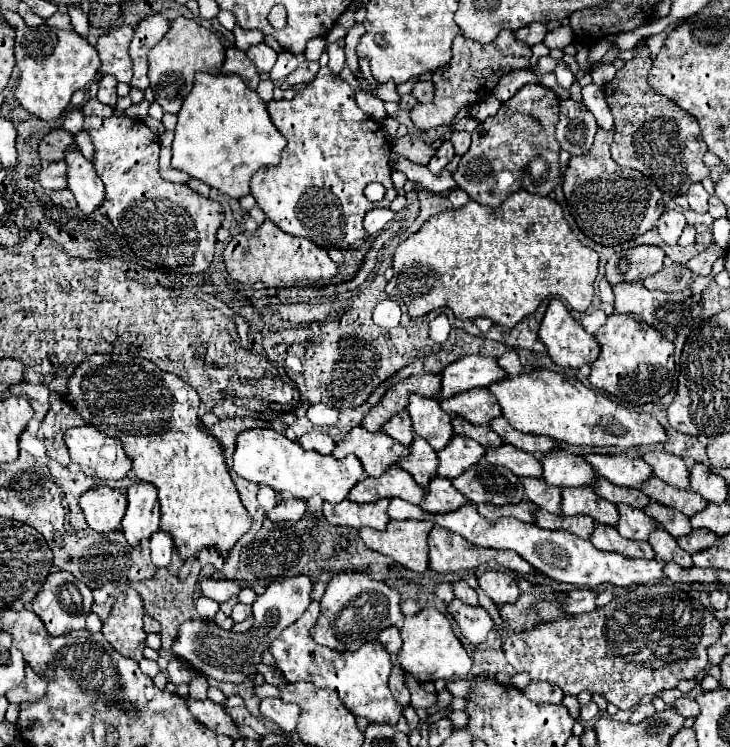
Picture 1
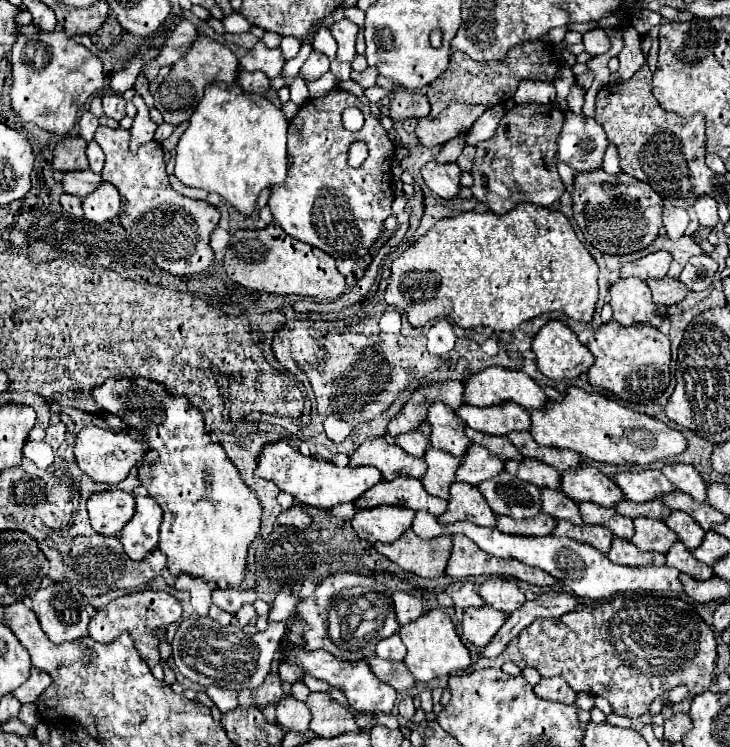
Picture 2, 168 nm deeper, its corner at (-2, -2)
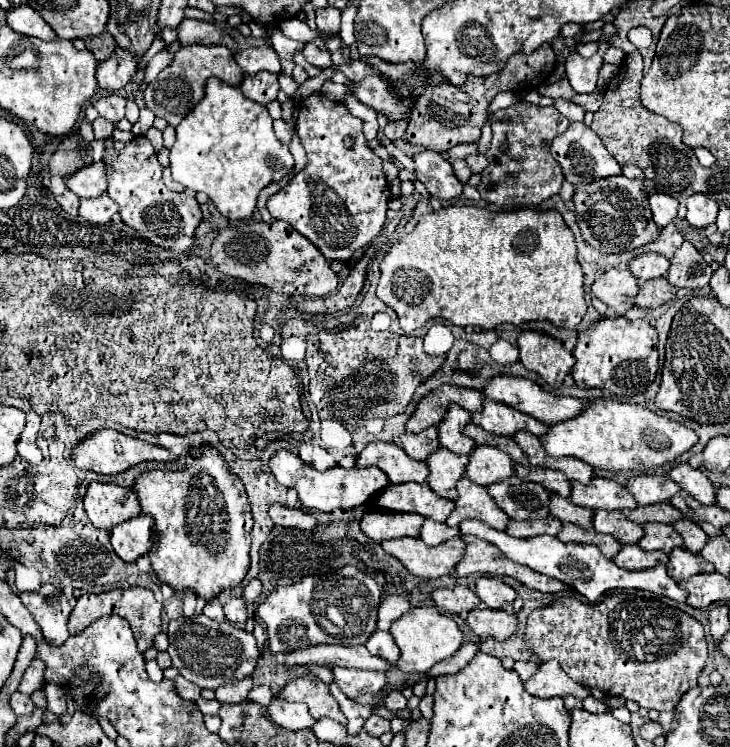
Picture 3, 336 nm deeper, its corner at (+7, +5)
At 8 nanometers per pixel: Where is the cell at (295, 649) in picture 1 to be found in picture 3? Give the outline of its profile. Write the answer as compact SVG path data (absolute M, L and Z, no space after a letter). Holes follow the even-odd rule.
M335 667L333 673L335 673L335 683L351 699L361 693L377 695L385 687L385 673L363 671L363 669L361 671L359 669L343 669L343 667Z

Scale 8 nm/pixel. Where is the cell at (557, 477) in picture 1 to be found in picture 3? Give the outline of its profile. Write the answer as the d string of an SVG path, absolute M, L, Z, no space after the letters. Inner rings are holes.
M595 477L591 485L583 485L579 481L573 483L573 491L569 497L575 505L587 509L607 509L607 511L623 511L635 509L637 501L633 495L613 479Z

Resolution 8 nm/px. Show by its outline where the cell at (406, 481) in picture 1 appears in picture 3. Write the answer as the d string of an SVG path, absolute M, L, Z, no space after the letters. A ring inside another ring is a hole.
M403 483L403 485L391 485L389 489L383 489L375 503L389 509L389 511L401 511L401 513L419 513L433 521L445 521L455 507L453 501L437 497L437 493L429 485L419 483Z

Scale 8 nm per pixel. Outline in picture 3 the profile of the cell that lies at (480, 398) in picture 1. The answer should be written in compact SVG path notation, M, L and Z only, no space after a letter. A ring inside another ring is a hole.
M485 399L483 401L483 411L473 413L473 423L481 425L485 431L493 435L507 435L513 437L519 431L529 431L537 437L547 435L547 425L537 421L535 417L527 417L527 413L521 413L517 409L511 409L505 403Z

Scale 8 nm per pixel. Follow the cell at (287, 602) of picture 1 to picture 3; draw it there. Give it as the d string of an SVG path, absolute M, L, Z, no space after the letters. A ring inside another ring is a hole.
M205 615L179 617L169 623L167 635L171 641L167 653L173 659L173 667L179 669L185 679L197 683L201 689L217 689L221 685L245 679L255 671L259 659L255 637L243 629L229 627L229 621L215 623Z

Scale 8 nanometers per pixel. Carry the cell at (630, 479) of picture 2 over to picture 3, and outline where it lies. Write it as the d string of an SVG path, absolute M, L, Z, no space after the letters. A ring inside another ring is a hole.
M637 475L627 483L629 493L637 499L639 505L655 505L669 501L681 487L667 475Z

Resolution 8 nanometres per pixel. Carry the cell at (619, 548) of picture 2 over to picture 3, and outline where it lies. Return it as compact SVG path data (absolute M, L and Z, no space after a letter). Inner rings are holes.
M623 545L613 561L623 569L641 571L655 565L667 565L669 557L663 551L643 551L639 545Z

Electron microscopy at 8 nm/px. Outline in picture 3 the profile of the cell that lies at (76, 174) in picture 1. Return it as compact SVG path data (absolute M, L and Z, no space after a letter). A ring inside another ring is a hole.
M107 195L97 199L81 199L79 207L79 215L89 223L109 223L117 211L119 211L117 203Z

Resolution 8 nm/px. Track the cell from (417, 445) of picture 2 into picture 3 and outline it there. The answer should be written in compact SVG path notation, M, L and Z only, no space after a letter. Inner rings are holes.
M433 427L433 429L425 429L421 433L405 433L401 437L401 441L403 441L403 449L409 457L413 457L417 461L425 461L429 457L429 453L439 447L439 433Z

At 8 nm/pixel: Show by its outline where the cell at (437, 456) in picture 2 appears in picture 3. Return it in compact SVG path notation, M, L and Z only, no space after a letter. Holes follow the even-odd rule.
M439 447L437 451L433 451L427 459L427 465L431 469L429 475L429 487L445 499L455 501L457 493L455 493L455 485L457 481L463 477L465 467L467 467L467 459L463 455L455 455L443 447Z

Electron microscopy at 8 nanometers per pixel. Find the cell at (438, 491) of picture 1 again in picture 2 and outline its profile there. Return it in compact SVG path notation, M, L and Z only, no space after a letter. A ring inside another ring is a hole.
M454 482L450 488L448 508L444 514L438 516L440 524L452 524L458 520L466 520L478 526L496 526L496 514L486 504L484 496L478 492L476 486L466 482Z

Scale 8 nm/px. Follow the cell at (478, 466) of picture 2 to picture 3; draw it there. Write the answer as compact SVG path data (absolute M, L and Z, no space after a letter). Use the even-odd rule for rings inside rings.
M475 447L475 451L469 457L469 465L465 475L475 481L477 485L491 485L499 483L515 473L513 459L495 447Z

